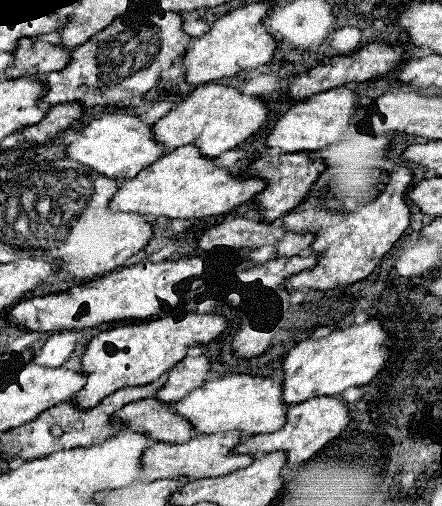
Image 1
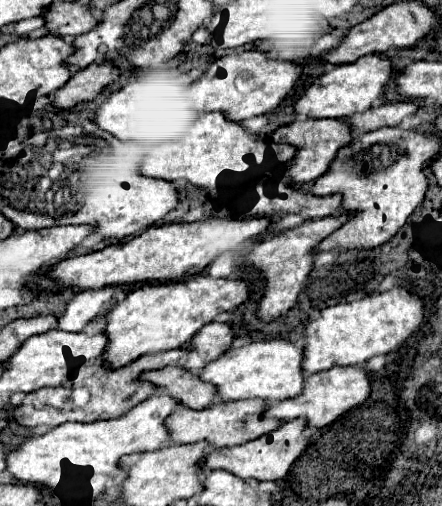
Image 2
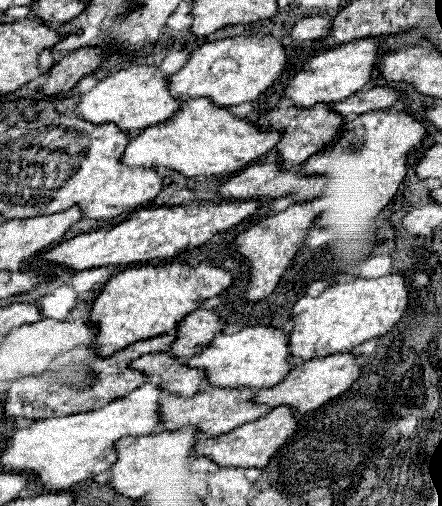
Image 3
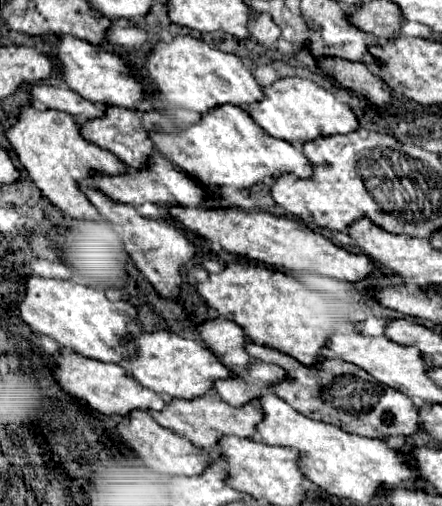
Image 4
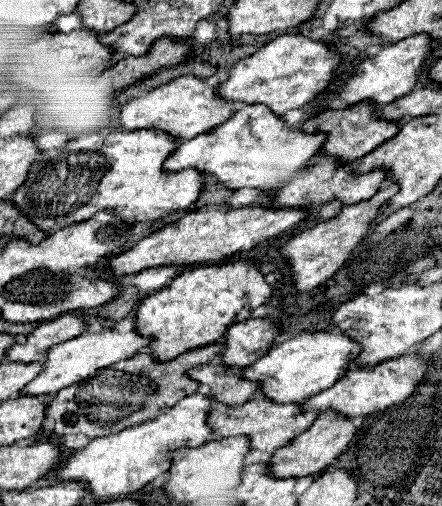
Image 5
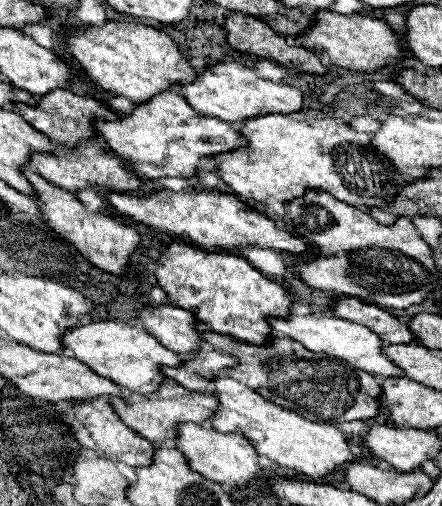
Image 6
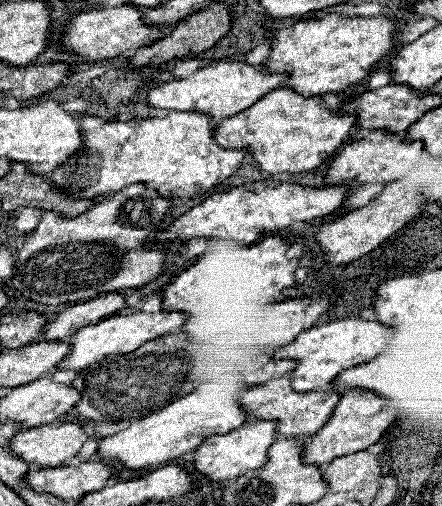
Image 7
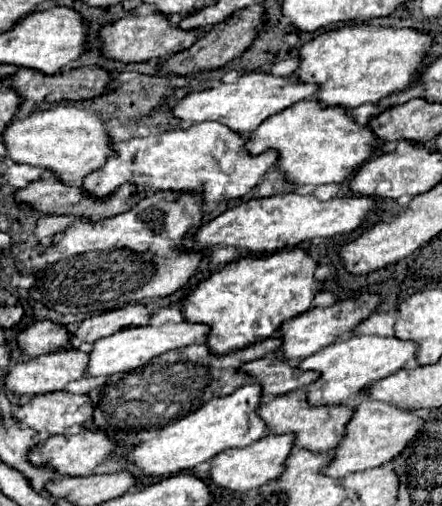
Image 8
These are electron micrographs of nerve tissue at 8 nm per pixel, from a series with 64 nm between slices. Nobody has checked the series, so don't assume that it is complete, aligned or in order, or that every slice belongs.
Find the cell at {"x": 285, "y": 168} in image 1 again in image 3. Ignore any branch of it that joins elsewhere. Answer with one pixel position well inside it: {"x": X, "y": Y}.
{"x": 307, "y": 131}

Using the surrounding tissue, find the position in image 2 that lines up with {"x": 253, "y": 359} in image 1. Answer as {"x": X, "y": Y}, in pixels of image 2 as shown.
{"x": 263, "y": 330}

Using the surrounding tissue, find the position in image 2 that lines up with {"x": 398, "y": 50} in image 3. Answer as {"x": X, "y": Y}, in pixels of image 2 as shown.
{"x": 427, "y": 60}

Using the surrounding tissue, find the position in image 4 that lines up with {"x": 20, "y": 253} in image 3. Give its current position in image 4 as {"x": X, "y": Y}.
{"x": 419, "y": 276}

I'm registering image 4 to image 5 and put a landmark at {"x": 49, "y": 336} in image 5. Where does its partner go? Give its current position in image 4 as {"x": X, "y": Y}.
{"x": 410, "y": 336}

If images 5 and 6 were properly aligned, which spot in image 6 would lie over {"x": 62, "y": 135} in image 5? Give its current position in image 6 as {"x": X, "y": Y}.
{"x": 369, "y": 121}

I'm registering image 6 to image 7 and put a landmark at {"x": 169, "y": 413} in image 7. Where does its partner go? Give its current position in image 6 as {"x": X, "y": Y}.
{"x": 272, "y": 413}

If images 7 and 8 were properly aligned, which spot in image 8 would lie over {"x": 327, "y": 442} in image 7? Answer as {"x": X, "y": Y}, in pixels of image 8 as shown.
{"x": 333, "y": 460}

